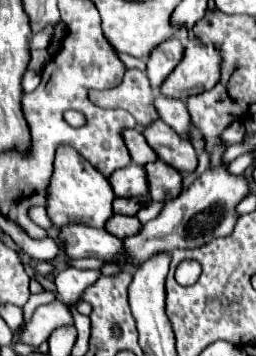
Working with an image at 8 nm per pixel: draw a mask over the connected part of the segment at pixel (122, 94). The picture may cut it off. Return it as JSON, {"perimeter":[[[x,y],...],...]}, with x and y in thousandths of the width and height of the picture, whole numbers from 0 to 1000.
{"perimeter":[[[496,194],[473,239],[426,256],[371,256],[348,267],[348,278],[410,306],[504,312],[527,329],[535,357],[582,357],[621,334],[613,306],[598,301],[598,250],[582,239],[582,222],[535,194]]]}

